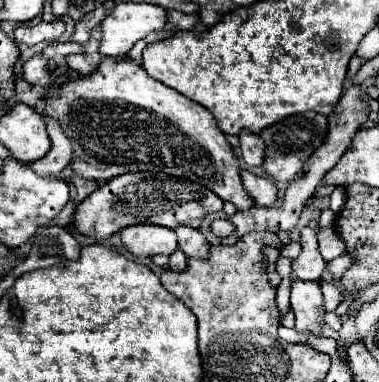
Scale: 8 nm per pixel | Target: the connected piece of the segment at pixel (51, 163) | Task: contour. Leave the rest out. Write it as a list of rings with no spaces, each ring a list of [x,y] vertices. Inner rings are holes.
[[[47,120],[47,134],[51,138],[51,150],[41,160],[29,164],[29,168],[41,176],[59,176],[63,168],[69,164],[69,158],[73,156],[73,148],[69,146],[69,140],[65,140],[65,136],[61,134],[57,122]]]

